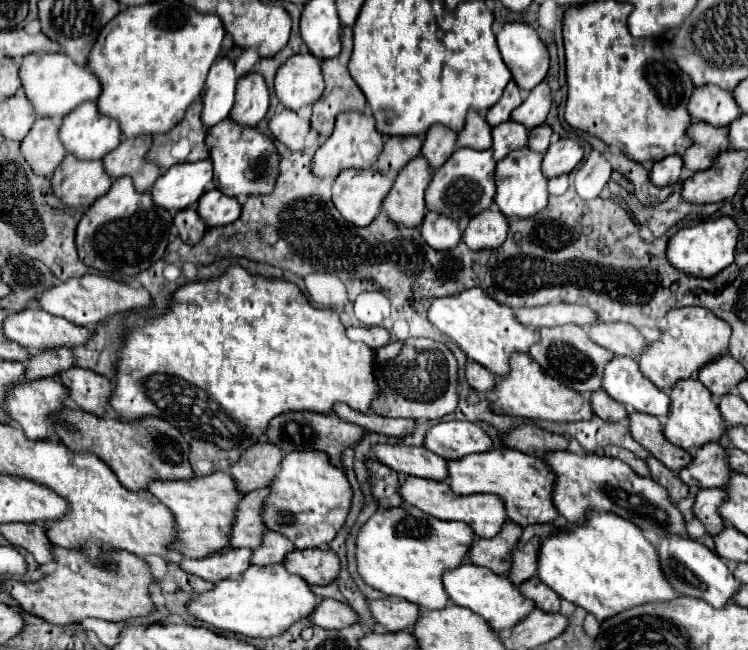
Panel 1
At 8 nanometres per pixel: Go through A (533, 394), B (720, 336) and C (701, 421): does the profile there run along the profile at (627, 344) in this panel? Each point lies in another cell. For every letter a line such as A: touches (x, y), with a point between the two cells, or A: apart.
A: apart
B: touches (642, 352)
C: apart

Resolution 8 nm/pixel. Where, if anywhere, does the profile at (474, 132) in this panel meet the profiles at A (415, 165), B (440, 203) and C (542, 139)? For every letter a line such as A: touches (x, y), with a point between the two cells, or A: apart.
A: apart
B: touches (474, 148)
C: apart

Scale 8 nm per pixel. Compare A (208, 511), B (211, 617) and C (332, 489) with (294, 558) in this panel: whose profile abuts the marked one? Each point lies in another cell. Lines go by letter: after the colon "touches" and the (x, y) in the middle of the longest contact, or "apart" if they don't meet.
A: apart
B: touches (296, 574)
C: touches (310, 548)

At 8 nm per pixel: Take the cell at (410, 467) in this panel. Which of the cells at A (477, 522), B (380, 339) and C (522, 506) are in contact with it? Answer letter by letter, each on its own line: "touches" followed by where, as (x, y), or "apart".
A: touches (423, 477)
B: apart
C: touches (446, 470)

